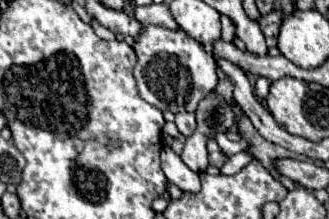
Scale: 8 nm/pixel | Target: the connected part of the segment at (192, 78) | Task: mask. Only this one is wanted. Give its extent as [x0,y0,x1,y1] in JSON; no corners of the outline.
[134,26,216,112]

